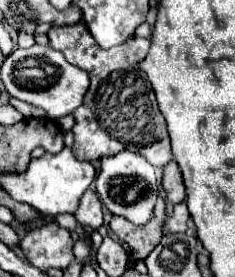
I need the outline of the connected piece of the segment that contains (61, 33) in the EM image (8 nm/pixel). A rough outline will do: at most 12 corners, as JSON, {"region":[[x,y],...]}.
{"region":[[81,20],[51,48],[91,80],[73,154],[171,160],[165,118],[139,62],[151,42],[103,50]]}

